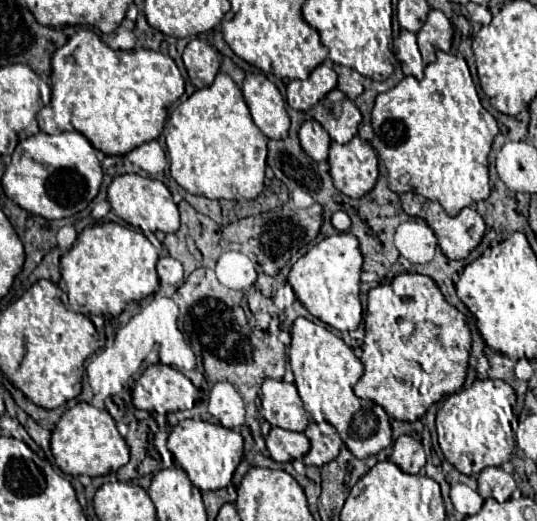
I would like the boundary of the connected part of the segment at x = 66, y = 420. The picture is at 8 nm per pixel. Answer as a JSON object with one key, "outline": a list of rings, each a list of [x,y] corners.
{"outline":[[[77,402],[61,416],[61,420],[57,422],[51,434],[51,452],[55,456],[55,464],[65,474],[71,474],[71,476],[81,476],[81,474],[87,474],[91,478],[105,476],[129,462],[129,446],[117,432],[117,426],[111,414],[87,402]]]}

